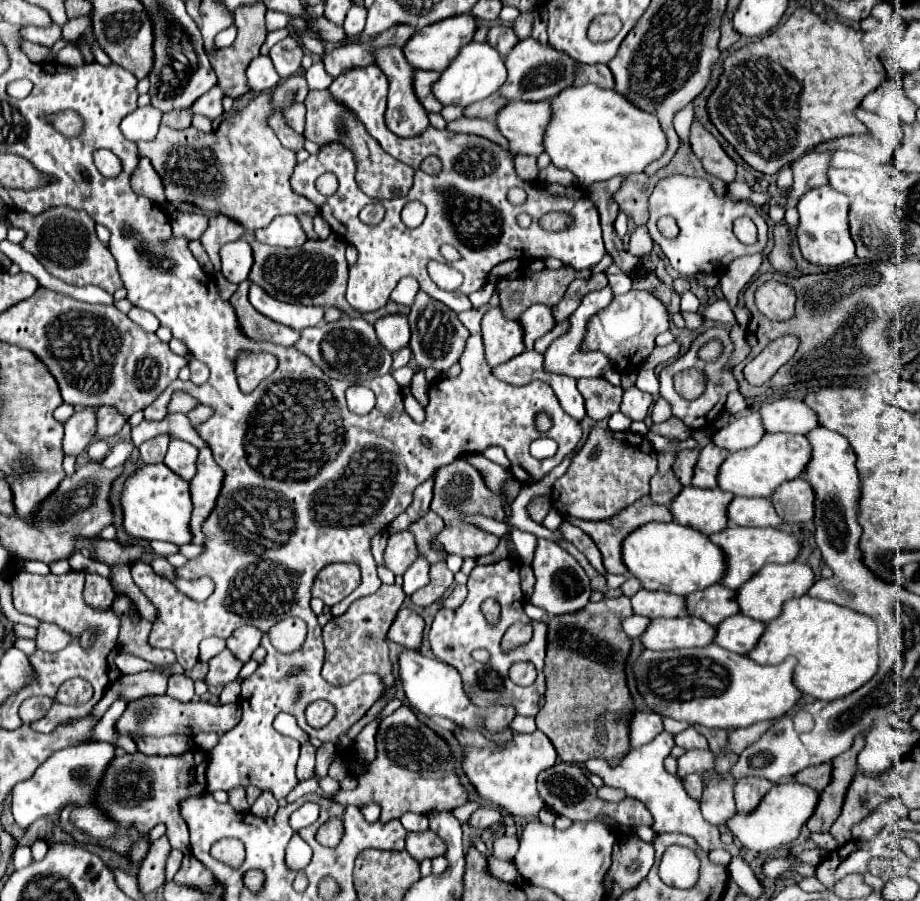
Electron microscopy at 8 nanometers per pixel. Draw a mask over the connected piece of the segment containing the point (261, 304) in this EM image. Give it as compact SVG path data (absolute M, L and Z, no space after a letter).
M250 284L250 304L264 314L266 318L284 324L294 330L304 330L308 326L318 326L322 322L324 308L320 306L298 306L298 304L286 304L280 300L274 300L268 296L260 286Z

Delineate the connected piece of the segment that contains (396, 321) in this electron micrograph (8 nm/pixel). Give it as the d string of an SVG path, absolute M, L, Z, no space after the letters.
M392 314L392 316L384 316L380 318L376 324L376 336L380 340L380 344L384 344L384 348L394 354L398 352L398 348L408 346L410 342L410 328L408 328L408 318L404 318L402 314Z

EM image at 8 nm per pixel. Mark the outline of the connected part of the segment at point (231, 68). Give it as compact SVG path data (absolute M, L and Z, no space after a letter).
M262 2L254 4L254 6L240 6L238 10L233 12L234 14L234 24L238 28L238 36L236 36L236 42L230 46L230 48L224 48L224 50L218 50L216 56L210 58L212 62L212 68L218 76L218 84L220 88L232 96L232 98L240 98L242 94L248 92L246 88L246 64L260 54L260 46L264 44L266 40L266 24L264 24L264 14L266 14L266 8Z

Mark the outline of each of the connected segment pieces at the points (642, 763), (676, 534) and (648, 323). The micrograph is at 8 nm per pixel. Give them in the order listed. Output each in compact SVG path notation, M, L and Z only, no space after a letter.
M662 732L650 744L646 744L638 750L632 750L616 768L610 768L606 760L598 760L598 758L592 758L592 760L584 762L584 768L590 774L600 776L606 786L620 788L620 790L626 792L628 798L636 798L644 806L648 806L648 810L654 816L654 832L656 834L664 834L664 832L686 834L686 836L694 838L700 848L716 850L716 848L724 846L720 842L718 828L704 820L704 816L700 812L700 804L686 794L682 780L664 770L664 758L670 754L674 746L674 736L668 734L668 732Z
M648 522L646 526L636 528L622 544L622 560L628 572L640 580L642 588L680 596L716 584L726 568L722 550L714 546L708 536L676 522Z
M630 290L628 294L616 296L610 306L600 310L592 320L588 320L588 336L584 336L584 350L602 350L620 372L636 370L642 360L652 352L654 338L666 332L670 318L666 306L648 292Z

